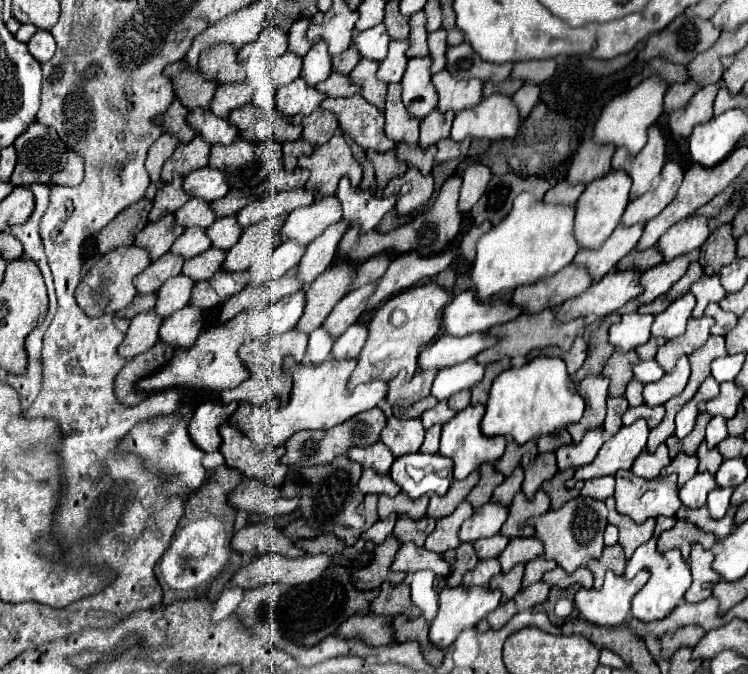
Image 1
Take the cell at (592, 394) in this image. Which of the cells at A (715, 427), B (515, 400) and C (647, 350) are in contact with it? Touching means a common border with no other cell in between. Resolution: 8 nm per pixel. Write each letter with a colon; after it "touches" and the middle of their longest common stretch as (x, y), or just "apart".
A: apart
B: touches (584, 407)
C: apart

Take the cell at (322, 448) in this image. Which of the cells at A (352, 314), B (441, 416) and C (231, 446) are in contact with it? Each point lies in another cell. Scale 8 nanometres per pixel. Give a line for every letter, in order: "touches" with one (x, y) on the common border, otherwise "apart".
A: apart
B: apart
C: touches (283, 455)

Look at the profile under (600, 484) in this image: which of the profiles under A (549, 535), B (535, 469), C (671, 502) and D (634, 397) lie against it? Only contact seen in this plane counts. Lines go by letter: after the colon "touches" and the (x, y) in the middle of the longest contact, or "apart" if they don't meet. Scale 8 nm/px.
A: touches (593, 497)
B: apart
C: touches (614, 485)
D: apart

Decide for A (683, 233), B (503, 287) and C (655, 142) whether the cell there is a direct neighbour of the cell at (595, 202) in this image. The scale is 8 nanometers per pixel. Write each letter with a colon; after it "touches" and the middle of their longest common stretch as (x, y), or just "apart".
A: apart
B: touches (573, 228)
C: touches (629, 177)

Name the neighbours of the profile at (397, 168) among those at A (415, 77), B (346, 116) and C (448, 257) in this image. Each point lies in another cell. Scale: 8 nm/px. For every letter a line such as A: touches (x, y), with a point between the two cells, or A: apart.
A: apart
B: touches (380, 151)
C: apart

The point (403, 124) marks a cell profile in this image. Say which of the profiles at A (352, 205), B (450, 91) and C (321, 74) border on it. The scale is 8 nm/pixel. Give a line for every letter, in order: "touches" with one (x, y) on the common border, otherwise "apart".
A: apart
B: apart
C: apart

